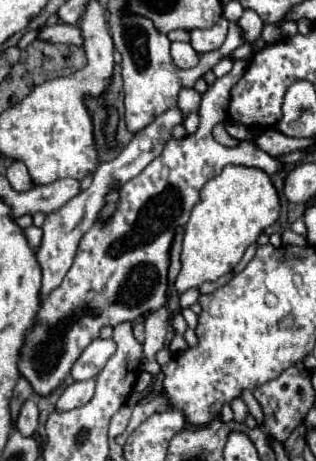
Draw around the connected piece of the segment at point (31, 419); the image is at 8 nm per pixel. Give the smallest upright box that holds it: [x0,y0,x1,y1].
[16,400,38,436]

